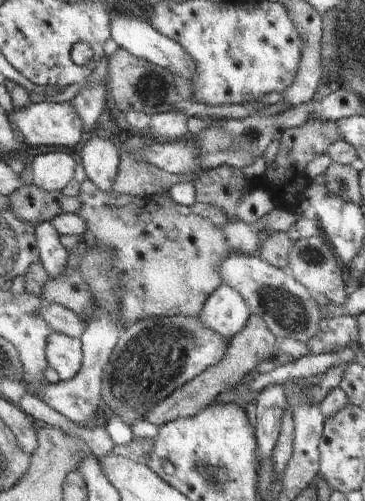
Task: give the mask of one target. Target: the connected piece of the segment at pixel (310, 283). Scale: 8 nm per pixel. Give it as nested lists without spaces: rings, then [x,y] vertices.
[[[323,235],[310,236],[293,242],[287,252],[287,266],[283,268],[287,276],[305,286],[312,297],[323,296],[335,306],[343,306],[347,300],[348,287],[344,284],[344,267],[337,260]]]

